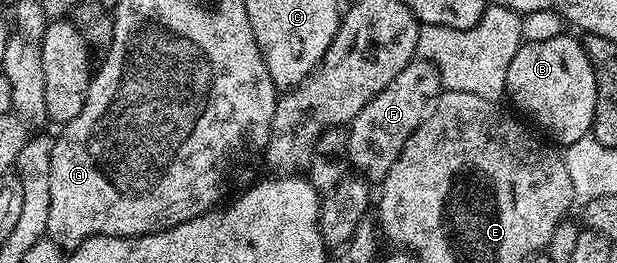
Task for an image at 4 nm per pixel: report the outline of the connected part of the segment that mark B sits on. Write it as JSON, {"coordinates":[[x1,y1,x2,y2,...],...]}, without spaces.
{"coordinates":[[569,36,521,44,519,51,515,51,515,59,511,59,511,67,507,67,505,88,508,100,513,100,514,110,529,113,528,120,538,130,546,129,565,147,572,147,577,140,590,136,597,98,597,80,591,59,585,53,584,44]]}

